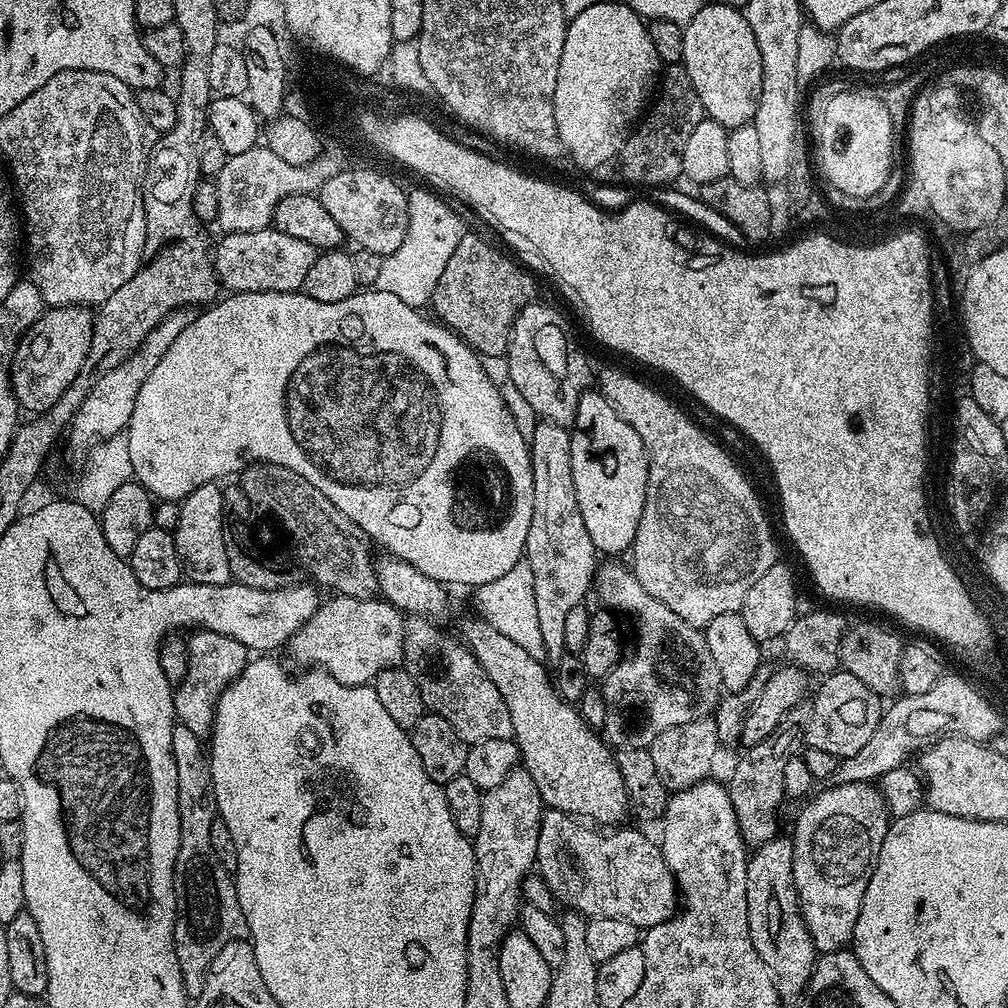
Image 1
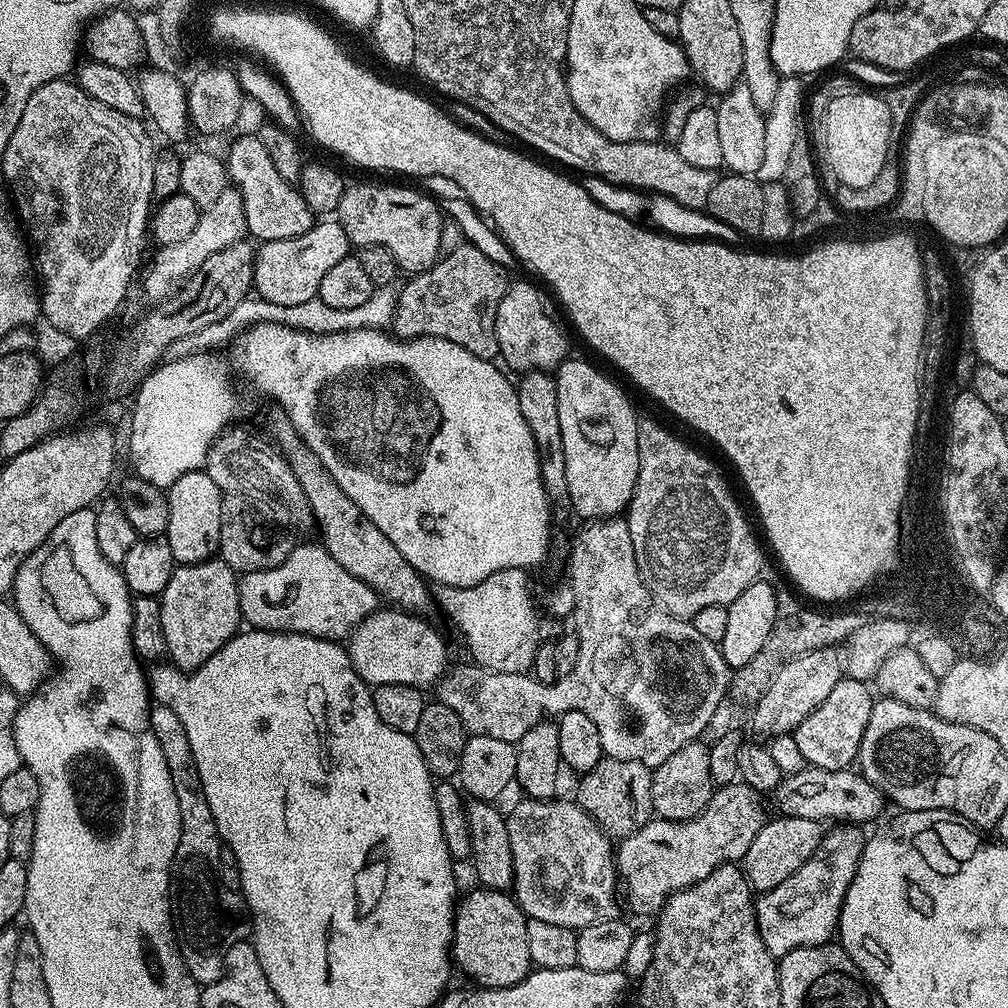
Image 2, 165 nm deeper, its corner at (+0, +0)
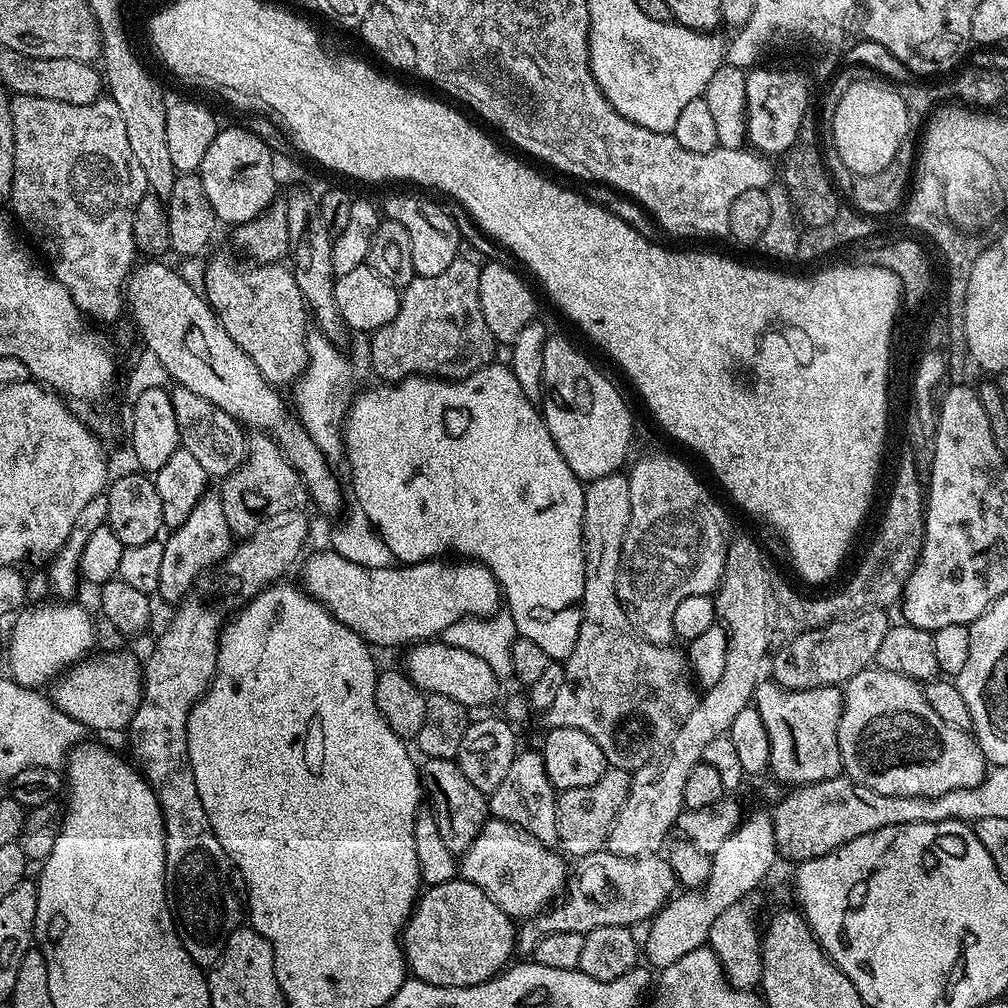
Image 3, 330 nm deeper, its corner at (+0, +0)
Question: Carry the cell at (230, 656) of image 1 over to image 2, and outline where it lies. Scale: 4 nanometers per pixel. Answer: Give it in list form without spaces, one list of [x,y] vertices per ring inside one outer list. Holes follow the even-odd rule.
[[[213,558],[197,564],[177,566],[170,574],[170,582],[166,582],[158,599],[162,614],[162,638],[166,638],[168,647],[167,659],[184,672],[193,672],[198,666],[202,666],[202,662],[206,662],[206,658],[220,652],[222,646],[226,646],[226,642],[230,642],[232,637],[241,631],[238,574],[225,560]]]

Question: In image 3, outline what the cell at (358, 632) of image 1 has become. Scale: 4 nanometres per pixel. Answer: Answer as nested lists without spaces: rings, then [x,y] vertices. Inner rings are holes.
[[[435,639],[411,645],[404,654],[403,671],[408,673],[414,686],[418,686],[426,694],[454,698],[454,702],[469,710],[484,708],[500,696],[502,680],[490,670],[482,658],[466,650],[456,649]]]

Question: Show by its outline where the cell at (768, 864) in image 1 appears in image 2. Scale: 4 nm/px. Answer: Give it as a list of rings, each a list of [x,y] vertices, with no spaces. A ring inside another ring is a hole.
[[[777,815],[775,819],[769,819],[762,830],[758,830],[758,838],[750,842],[750,850],[746,850],[742,861],[742,871],[757,893],[768,892],[778,886],[778,882],[786,882],[786,878],[790,878],[790,874],[794,874],[794,870],[798,870],[802,862],[809,860],[814,850],[818,850],[825,833],[818,820],[781,815]]]

